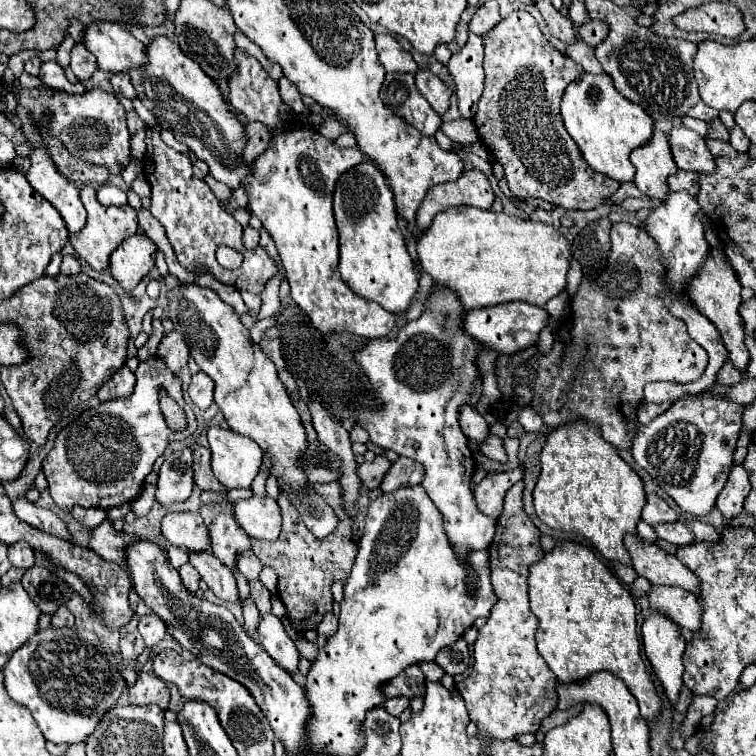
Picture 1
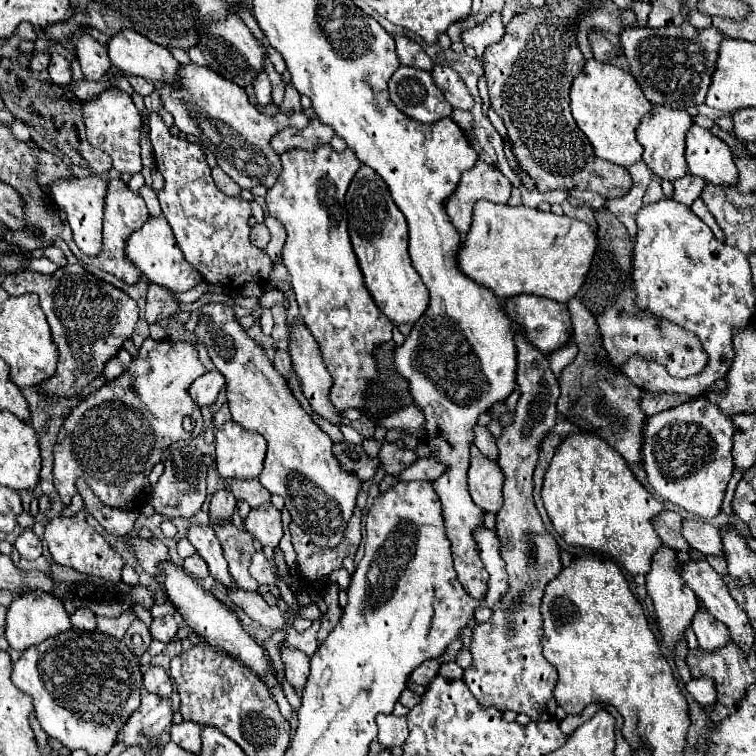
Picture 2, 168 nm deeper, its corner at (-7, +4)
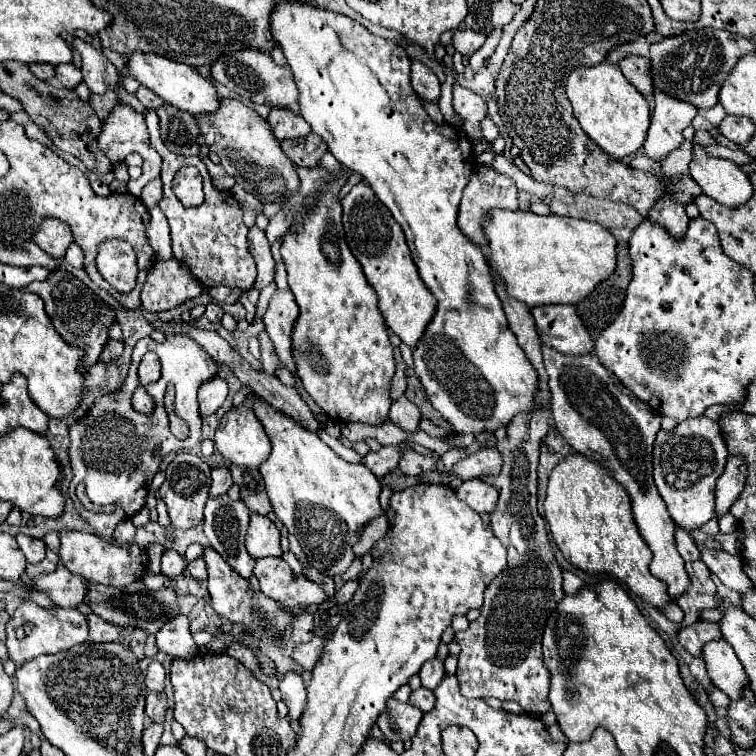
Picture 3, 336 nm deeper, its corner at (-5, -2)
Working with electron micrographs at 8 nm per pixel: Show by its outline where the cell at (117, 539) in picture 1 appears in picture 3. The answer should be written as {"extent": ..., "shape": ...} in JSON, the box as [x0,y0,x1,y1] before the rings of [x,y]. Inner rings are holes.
{"extent":[161,550,187,578],"shape":[[[165,550],[165,554],[163,554],[163,560],[161,560],[161,572],[165,574],[165,576],[169,576],[169,578],[173,578],[173,576],[179,576],[183,570],[185,570],[185,566],[187,566],[187,560],[179,554],[179,552],[175,552],[175,550]]]}

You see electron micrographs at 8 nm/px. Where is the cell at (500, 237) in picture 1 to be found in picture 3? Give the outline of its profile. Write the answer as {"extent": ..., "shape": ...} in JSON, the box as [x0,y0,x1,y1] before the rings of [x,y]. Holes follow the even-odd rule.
{"extent":[483,210,617,308],"shape":[[[491,210],[483,220],[483,230],[491,244],[489,266],[507,284],[507,294],[525,302],[529,308],[541,304],[577,304],[587,298],[597,284],[607,280],[617,266],[617,240],[609,228],[569,216],[537,216],[531,210]]]}

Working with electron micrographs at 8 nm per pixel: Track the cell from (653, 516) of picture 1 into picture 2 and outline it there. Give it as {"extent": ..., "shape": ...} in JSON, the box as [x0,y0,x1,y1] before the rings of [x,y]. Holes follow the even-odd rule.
{"extent":[653,510,689,552],"shape":[[[663,510],[657,518],[653,518],[653,528],[665,546],[687,552],[689,546],[685,544],[683,536],[681,536],[681,522],[683,522],[683,518],[677,512]]]}

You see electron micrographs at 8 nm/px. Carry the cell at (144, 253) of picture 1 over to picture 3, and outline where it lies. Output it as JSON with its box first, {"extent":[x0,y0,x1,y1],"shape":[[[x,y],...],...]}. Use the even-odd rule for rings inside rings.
{"extent":[147,206,173,260],"shape":[[[159,206],[151,208],[149,214],[151,214],[151,222],[149,222],[149,228],[147,228],[149,244],[153,246],[157,260],[171,260],[173,254],[171,254],[171,240],[169,240],[167,218],[163,216]]]}

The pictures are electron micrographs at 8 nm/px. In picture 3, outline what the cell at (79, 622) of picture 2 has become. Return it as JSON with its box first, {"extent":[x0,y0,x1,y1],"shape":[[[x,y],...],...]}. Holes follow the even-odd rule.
{"extent":[87,614,121,642],"shape":[[[89,614],[87,618],[89,618],[89,638],[93,642],[119,642],[121,626],[105,622],[95,614]]]}

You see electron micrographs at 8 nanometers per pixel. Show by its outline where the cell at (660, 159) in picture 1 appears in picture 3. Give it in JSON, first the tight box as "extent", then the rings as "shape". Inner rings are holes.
{"extent":[645,92,699,162],"shape":[[[655,92],[655,112],[645,138],[647,154],[661,162],[673,148],[683,142],[683,128],[691,124],[699,110],[693,104],[675,100],[665,92]]]}

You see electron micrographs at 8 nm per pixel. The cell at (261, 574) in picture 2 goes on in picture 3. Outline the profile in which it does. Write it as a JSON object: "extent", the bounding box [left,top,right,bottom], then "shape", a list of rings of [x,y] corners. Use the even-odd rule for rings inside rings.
{"extent":[253,558,327,606],"shape":[[[261,558],[255,564],[253,574],[259,580],[261,590],[287,606],[299,604],[323,604],[327,600],[319,584],[297,576],[283,558]]]}

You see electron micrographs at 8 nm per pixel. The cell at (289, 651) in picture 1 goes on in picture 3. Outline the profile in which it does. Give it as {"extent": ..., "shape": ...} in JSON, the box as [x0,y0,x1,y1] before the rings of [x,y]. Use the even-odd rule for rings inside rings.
{"extent":[279,672,307,724],"shape":[[[289,672],[289,674],[283,676],[283,680],[281,680],[281,684],[279,684],[279,690],[281,690],[283,702],[285,702],[287,708],[289,708],[287,718],[289,718],[293,724],[299,724],[301,714],[303,714],[303,710],[305,710],[305,702],[307,702],[303,678],[301,678],[297,672]]]}

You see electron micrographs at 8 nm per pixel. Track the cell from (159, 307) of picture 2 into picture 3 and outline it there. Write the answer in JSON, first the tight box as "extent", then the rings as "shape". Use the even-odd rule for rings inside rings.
{"extent":[141,260,203,312],"shape":[[[163,260],[163,264],[155,264],[147,276],[147,282],[143,286],[141,292],[141,308],[149,310],[149,312],[161,312],[161,310],[169,310],[175,308],[179,304],[183,304],[185,300],[197,298],[203,292],[203,284],[199,284],[199,280],[195,280],[195,276],[191,276],[189,268],[179,262],[179,260]]]}

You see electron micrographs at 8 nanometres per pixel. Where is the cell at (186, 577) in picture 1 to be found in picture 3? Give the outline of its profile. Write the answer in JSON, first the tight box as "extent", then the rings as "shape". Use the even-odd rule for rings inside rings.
{"extent":[187,556,207,580],"shape":[[[199,556],[199,558],[195,558],[193,562],[189,562],[189,566],[187,566],[187,570],[191,572],[191,576],[193,578],[197,578],[197,580],[207,580],[207,568],[205,568],[205,560],[203,560],[203,556]]]}

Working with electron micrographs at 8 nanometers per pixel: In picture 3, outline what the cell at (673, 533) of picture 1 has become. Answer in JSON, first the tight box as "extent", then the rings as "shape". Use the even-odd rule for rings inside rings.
{"extent":[701,550,753,594],"shape":[[[701,550],[701,554],[703,554],[703,562],[707,564],[707,568],[711,572],[715,572],[727,588],[741,592],[741,594],[749,592],[753,588],[753,582],[749,580],[749,576],[741,568],[739,556],[733,556],[725,550],[721,550],[721,552]]]}

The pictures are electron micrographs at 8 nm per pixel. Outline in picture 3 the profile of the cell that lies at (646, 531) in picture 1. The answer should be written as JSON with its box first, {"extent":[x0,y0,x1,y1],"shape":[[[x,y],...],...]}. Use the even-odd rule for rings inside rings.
{"extent":[707,688,731,708],"shape":[[[707,688],[707,690],[709,690],[709,698],[711,698],[711,702],[713,702],[715,708],[719,708],[719,706],[721,708],[727,708],[727,704],[731,702],[729,696],[725,696],[719,688]]]}

